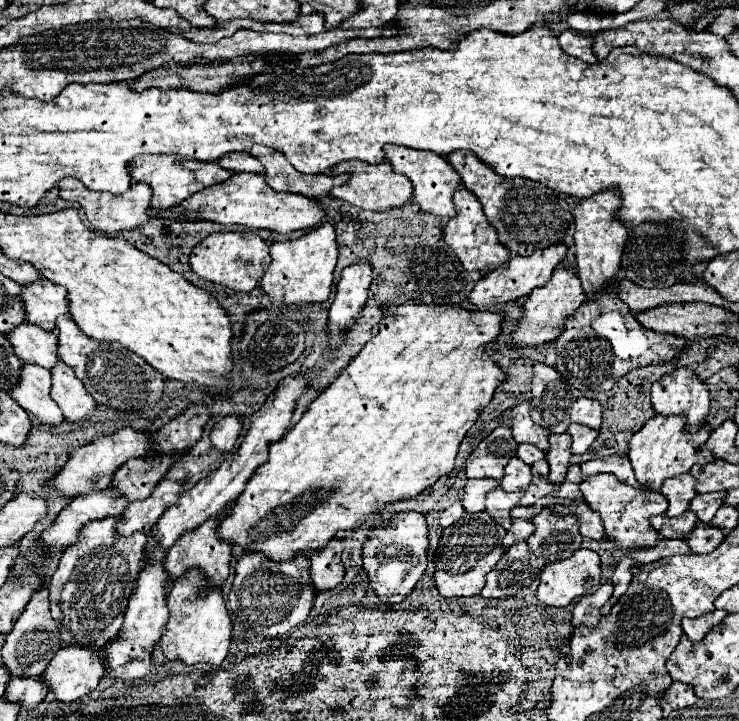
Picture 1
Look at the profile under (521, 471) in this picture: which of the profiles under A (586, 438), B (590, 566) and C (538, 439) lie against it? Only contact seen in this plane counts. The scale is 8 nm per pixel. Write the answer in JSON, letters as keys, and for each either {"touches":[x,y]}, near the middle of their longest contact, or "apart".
{"A":"apart","B":"apart","C":"apart"}

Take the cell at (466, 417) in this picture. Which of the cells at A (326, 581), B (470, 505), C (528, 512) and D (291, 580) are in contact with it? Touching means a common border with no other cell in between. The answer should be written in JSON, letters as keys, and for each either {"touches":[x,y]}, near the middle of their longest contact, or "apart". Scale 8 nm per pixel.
{"A":{"touches":[324,547]},"B":"apart","C":"apart","D":{"touches":[271,559]}}

